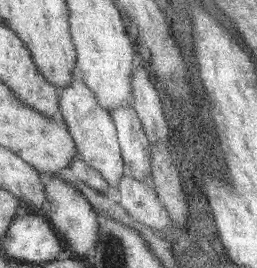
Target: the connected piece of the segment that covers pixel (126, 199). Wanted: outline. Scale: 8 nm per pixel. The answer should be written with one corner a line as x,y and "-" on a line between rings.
130,173
124,175
122,183
112,195
132,213
134,219
148,225
148,229
154,233
162,233
164,227
172,223
172,215
166,203
160,199
158,191
152,185
134,179

